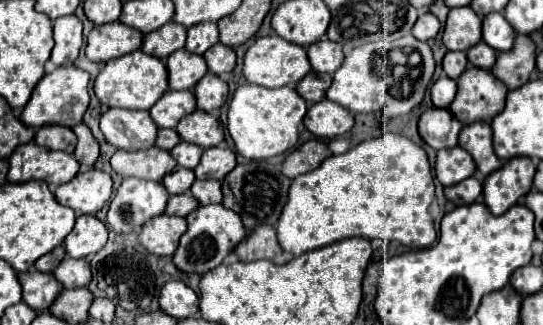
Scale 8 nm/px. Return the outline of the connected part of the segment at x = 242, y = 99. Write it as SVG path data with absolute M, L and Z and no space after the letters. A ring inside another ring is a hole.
M241 85L229 103L227 129L235 141L237 153L247 159L267 159L295 147L299 125L307 113L305 99L293 87L265 89L261 85Z

